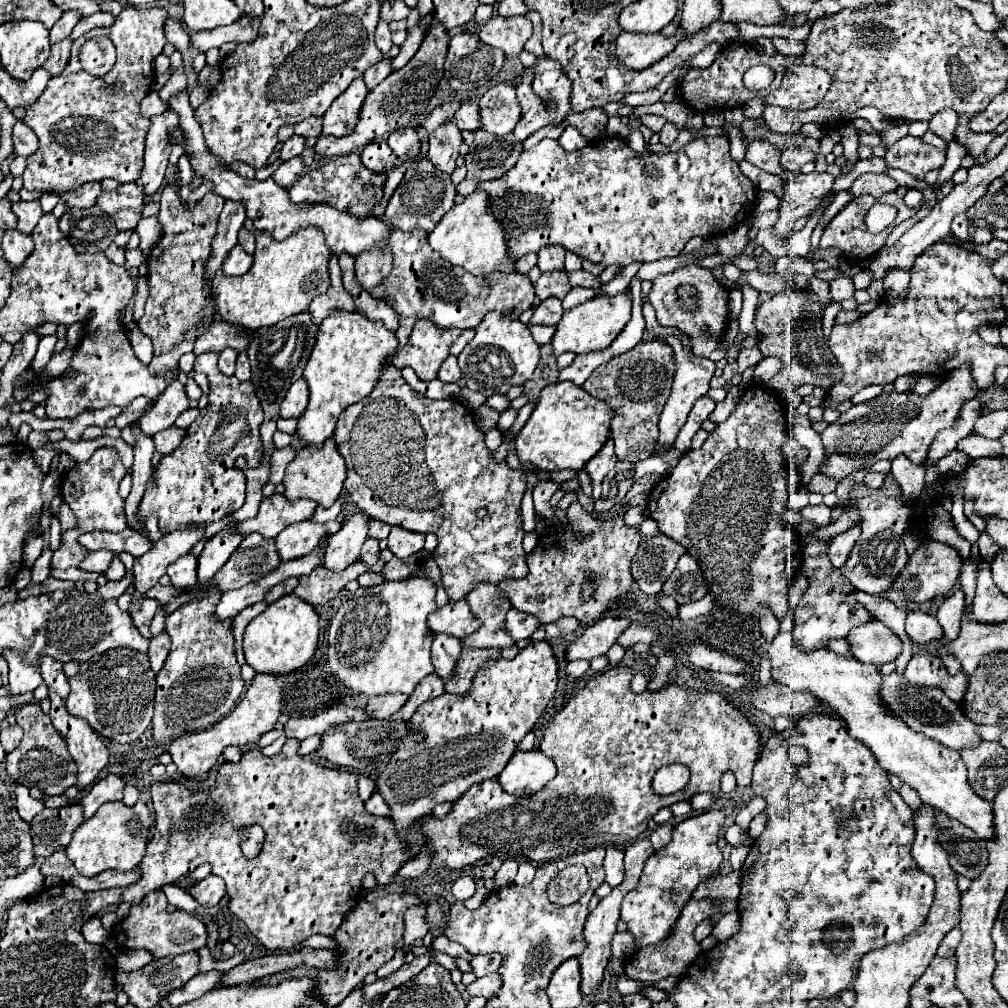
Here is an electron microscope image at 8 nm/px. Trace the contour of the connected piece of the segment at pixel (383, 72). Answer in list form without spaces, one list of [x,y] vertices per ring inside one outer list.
[[[381,59],[381,61],[375,63],[373,67],[369,67],[369,69],[363,73],[363,79],[365,79],[367,89],[369,89],[369,87],[375,87],[377,83],[381,83],[391,71],[393,71],[393,69],[391,69],[391,59]]]

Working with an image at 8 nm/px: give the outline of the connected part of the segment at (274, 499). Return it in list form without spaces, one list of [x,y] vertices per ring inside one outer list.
[[[275,493],[261,501],[257,517],[237,523],[235,531],[241,537],[247,537],[255,531],[265,537],[273,537],[279,531],[283,531],[283,527],[297,523],[297,521],[305,521],[305,519],[309,519],[309,501],[307,499],[299,499],[299,501],[291,503],[289,499],[285,499],[285,495]]]

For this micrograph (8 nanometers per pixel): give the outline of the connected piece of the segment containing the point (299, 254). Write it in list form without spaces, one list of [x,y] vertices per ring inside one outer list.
[[[317,227],[295,231],[295,235],[289,235],[283,241],[275,241],[267,233],[257,235],[251,269],[245,275],[221,277],[215,281],[219,317],[231,325],[257,331],[261,327],[271,327],[289,315],[307,311],[309,303],[329,287],[329,255],[331,249],[325,247],[323,231]]]

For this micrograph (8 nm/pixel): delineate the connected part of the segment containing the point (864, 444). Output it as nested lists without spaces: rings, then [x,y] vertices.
[[[963,365],[963,369],[955,369],[947,379],[941,381],[935,391],[927,395],[891,393],[895,407],[889,407],[889,393],[881,393],[873,401],[853,405],[821,433],[827,451],[827,461],[821,467],[821,473],[841,479],[853,471],[873,465],[877,459],[895,459],[899,453],[921,465],[927,459],[927,451],[937,431],[951,427],[959,415],[963,399],[977,395],[977,391],[979,389],[975,387],[975,381],[971,379],[971,365]]]

